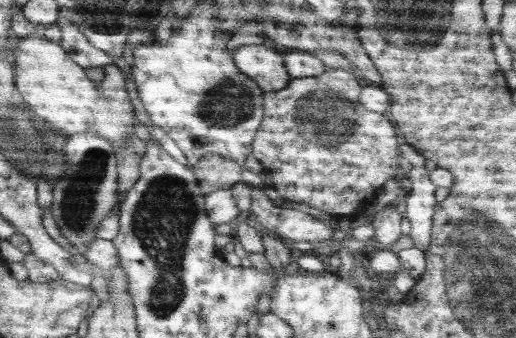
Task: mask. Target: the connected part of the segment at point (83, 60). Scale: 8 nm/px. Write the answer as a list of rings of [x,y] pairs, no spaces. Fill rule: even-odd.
[[[57,19],[55,25],[61,30],[60,46],[71,56],[71,59],[83,69],[101,67],[113,63],[110,55],[93,47],[81,33],[79,27],[67,19]]]

